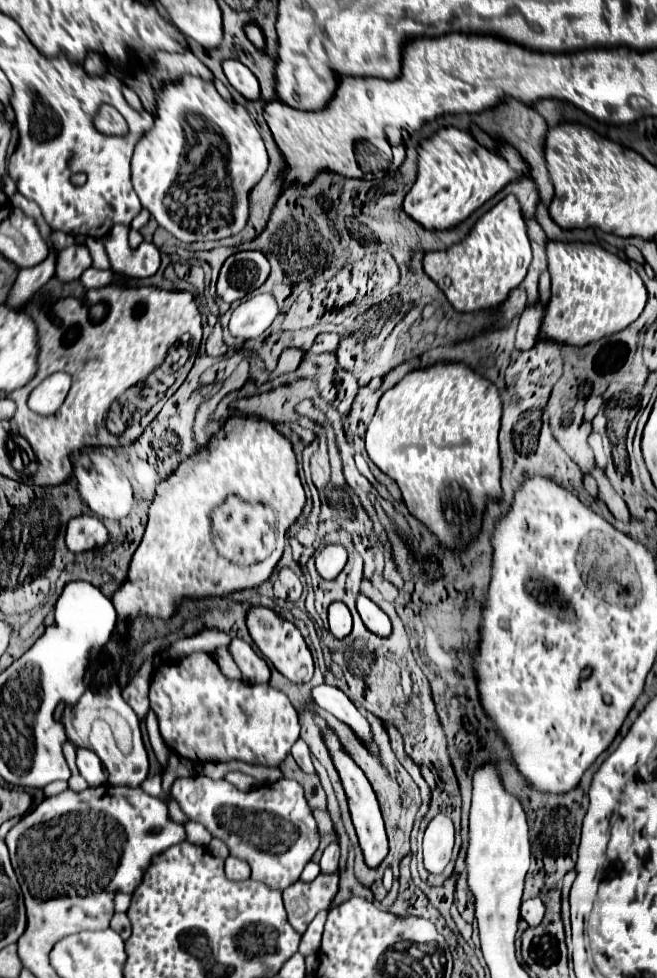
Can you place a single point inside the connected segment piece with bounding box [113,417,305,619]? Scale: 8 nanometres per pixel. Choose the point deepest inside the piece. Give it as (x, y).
(249, 457)

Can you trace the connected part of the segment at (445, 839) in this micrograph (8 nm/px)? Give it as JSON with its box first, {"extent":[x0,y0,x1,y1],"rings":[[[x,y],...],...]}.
{"extent":[423,813,453,873],"rings":[[[439,813],[431,819],[423,837],[423,859],[429,873],[441,873],[451,859],[453,821]]]}

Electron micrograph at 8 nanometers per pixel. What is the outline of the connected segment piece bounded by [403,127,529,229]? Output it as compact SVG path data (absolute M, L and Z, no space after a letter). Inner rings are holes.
M443 127L419 147L419 175L405 195L403 209L427 229L449 229L467 219L505 185L523 177L529 177L527 167L523 167L523 159L511 147L497 143L497 151L491 151L481 147L467 131Z

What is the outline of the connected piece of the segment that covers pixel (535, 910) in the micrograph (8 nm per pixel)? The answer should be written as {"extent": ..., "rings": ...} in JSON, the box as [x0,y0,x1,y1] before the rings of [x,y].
{"extent":[521,899,545,927],"rings":[[[529,899],[529,901],[521,903],[521,917],[531,927],[539,925],[543,921],[543,915],[545,915],[545,905],[541,903],[541,899]]]}

